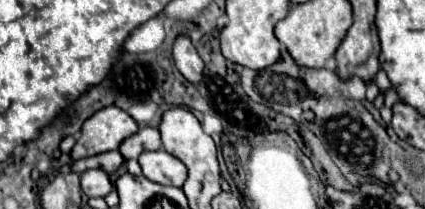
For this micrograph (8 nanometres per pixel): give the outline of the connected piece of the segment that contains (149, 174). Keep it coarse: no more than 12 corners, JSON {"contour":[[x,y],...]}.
{"contour":[[143,151],[143,175],[183,187],[187,167],[167,151]]}

